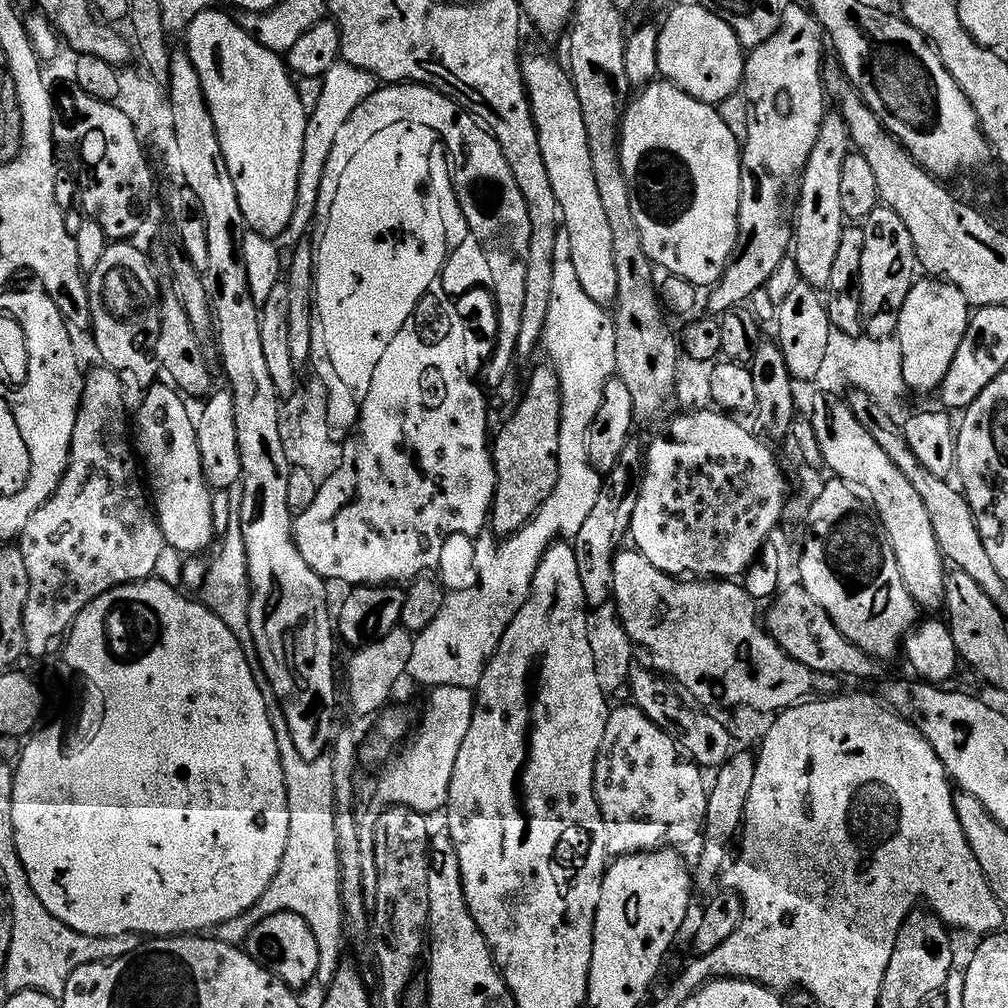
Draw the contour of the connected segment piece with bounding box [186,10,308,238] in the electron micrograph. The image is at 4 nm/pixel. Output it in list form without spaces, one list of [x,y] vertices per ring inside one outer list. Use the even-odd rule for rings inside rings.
[[[199,12],[188,23],[186,51],[202,78],[206,102],[218,130],[218,142],[222,142],[222,154],[226,154],[226,166],[230,166],[234,190],[238,190],[238,206],[242,206],[244,223],[253,232],[277,238],[286,226],[290,226],[290,218],[294,218],[308,114],[299,101],[297,81],[288,71],[287,63],[277,53],[266,50],[266,46],[242,30],[240,23],[233,17],[231,20],[227,16],[229,13],[224,12]]]

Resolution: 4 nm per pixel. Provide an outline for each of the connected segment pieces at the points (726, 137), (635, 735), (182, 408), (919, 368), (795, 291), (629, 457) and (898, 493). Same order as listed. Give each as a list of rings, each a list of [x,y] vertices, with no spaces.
[[[653,82],[629,103],[628,111],[624,114],[624,124],[620,128],[620,161],[626,174],[626,182],[630,186],[630,206],[634,206],[634,218],[638,218],[642,246],[657,269],[665,268],[663,270],[665,273],[689,280],[700,290],[711,289],[724,277],[724,272],[736,251],[736,239],[738,238],[741,155],[741,141],[736,140],[734,134],[730,134],[730,129],[726,127],[726,122],[722,122],[719,111],[711,104],[704,104],[701,100],[695,100],[693,96],[688,96],[674,84]]]
[[[629,706],[629,708],[613,707],[608,714],[606,722],[606,734],[602,734],[602,746],[598,750],[594,778],[596,779],[596,801],[600,807],[602,818],[606,822],[606,834],[608,835],[608,851],[613,857],[632,856],[636,852],[658,852],[661,848],[683,849],[683,844],[692,844],[701,839],[704,830],[704,819],[708,809],[709,785],[704,784],[705,773],[699,764],[682,755],[682,749],[677,744],[675,737],[668,731],[659,728],[654,722],[642,712],[640,708]]]
[[[157,382],[151,385],[145,391],[148,393],[145,394],[140,409],[137,412],[135,409],[134,448],[146,469],[151,495],[160,496],[160,501],[157,499],[154,507],[160,517],[160,529],[164,535],[165,545],[174,547],[183,554],[204,554],[204,551],[211,546],[212,539],[216,540],[218,535],[214,526],[214,506],[212,505],[214,492],[208,487],[202,470],[202,454],[196,433],[197,421],[188,413],[188,408],[184,405],[185,397],[175,387],[163,383]]]
[[[917,279],[912,285],[902,306],[895,335],[901,342],[902,374],[907,387],[912,392],[935,393],[944,383],[950,364],[954,362],[954,354],[958,354],[958,346],[962,346],[970,319],[970,305],[962,290],[945,280],[923,279]]]
[[[796,282],[780,304],[780,340],[778,339],[778,346],[786,358],[786,366],[795,381],[819,381],[820,374],[825,371],[823,362],[832,328],[828,305],[821,289]]]
[[[636,438],[629,440],[620,464],[614,466],[614,470],[603,477],[598,502],[594,502],[594,510],[590,510],[590,514],[586,518],[586,526],[582,526],[582,530],[578,530],[578,534],[574,538],[574,547],[578,558],[578,574],[582,574],[584,599],[596,610],[604,608],[613,599],[612,587],[614,586],[616,553],[621,551],[623,544],[620,543],[629,539],[634,510],[638,510],[640,481],[645,470],[642,461],[646,456],[645,449],[642,444],[640,448],[638,440]]]
[[[820,390],[816,396],[812,420],[825,464],[846,484],[868,492],[867,497],[884,525],[903,580],[917,607],[941,609],[946,601],[946,559],[936,540],[928,510],[912,482],[860,424],[843,397],[841,399],[826,390]]]

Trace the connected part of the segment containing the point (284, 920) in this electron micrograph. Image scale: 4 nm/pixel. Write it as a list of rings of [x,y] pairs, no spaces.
[[[283,912],[258,922],[258,926],[250,930],[246,941],[246,951],[250,958],[254,958],[254,962],[261,964],[267,972],[273,972],[278,980],[293,990],[306,987],[315,976],[317,979],[322,972],[318,942],[310,926],[298,914]]]

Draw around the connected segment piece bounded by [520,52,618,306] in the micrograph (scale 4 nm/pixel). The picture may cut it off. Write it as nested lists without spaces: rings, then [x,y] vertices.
[[[536,52],[521,59],[520,69],[528,87],[528,100],[532,103],[532,117],[542,146],[542,158],[546,162],[546,171],[550,173],[550,183],[554,185],[554,198],[558,198],[562,228],[570,242],[578,282],[582,282],[582,290],[586,290],[594,302],[602,306],[615,305],[618,266],[614,262],[614,237],[606,209],[602,206],[602,197],[598,194],[598,182],[594,180],[586,122],[582,122],[582,102],[578,102],[571,75],[561,61],[559,64]]]

